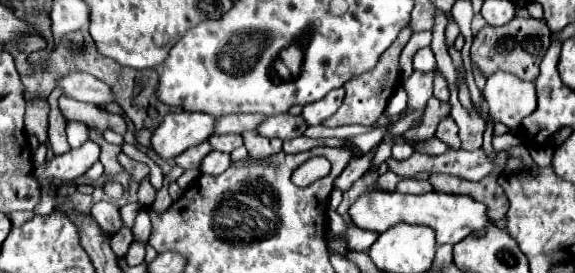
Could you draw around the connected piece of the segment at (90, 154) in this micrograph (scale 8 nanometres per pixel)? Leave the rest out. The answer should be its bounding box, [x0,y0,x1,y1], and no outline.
[35,140,101,182]

